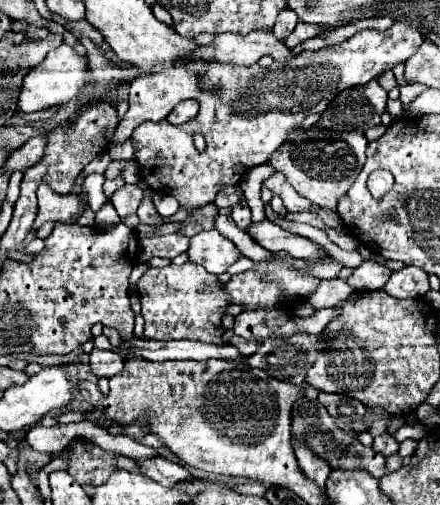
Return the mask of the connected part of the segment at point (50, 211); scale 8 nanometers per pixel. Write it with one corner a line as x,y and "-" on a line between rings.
48,183
38,185
38,219
34,221
32,229
36,231
42,223
74,223
78,219
78,209
84,209
80,195
56,193

